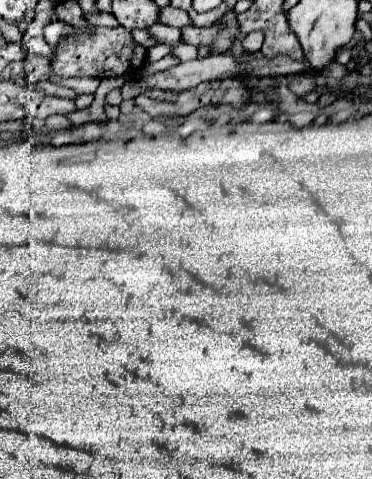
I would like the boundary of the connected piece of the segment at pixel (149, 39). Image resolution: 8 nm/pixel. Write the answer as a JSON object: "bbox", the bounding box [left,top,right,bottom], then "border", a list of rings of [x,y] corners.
{"bbox":[132,30,158,48],"border":[[[134,30],[132,36],[134,36],[134,40],[136,40],[138,44],[142,44],[144,48],[152,48],[152,46],[158,44],[158,40],[156,40],[150,32],[146,32],[146,30]]]}

